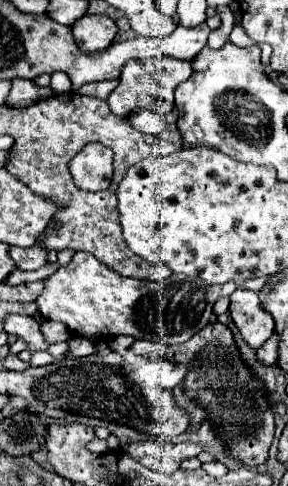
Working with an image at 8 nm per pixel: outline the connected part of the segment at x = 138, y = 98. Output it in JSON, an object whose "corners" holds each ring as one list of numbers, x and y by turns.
{"corners":[[156,57,146,61,128,61,122,69,118,87,110,93,108,105,120,117,130,117,140,111,166,115,174,109,174,89,192,75,192,63,172,57]]}

